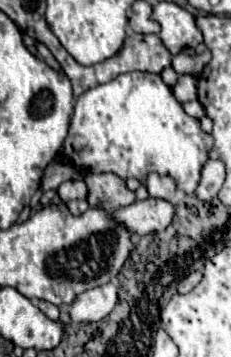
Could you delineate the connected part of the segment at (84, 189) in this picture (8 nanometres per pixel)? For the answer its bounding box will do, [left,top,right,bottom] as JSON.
[58,179,88,203]

